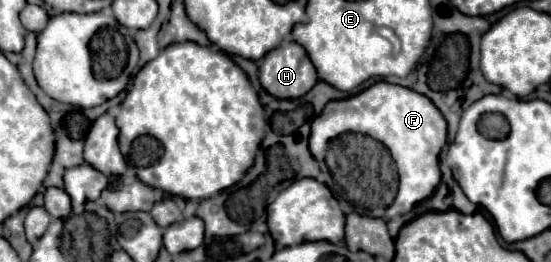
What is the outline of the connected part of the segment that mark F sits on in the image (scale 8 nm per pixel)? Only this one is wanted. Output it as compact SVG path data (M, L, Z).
M378 80L355 96L329 102L323 112L313 119L309 138L309 150L315 160L323 166L323 170L327 142L343 132L361 132L383 142L397 164L399 192L395 202L387 208L385 220L391 220L399 214L407 214L415 204L435 192L437 184L441 181L439 155L443 144L447 142L447 122L441 112L433 106L433 102L429 102L429 98L425 98L423 94Z

